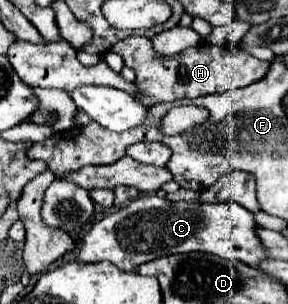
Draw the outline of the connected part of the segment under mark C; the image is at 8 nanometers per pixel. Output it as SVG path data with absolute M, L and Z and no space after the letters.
M141 194L127 206L95 222L79 250L79 262L109 260L123 272L135 272L137 266L169 254L209 252L221 258L257 266L267 260L267 252L255 232L255 216L237 202L171 202L157 194Z

